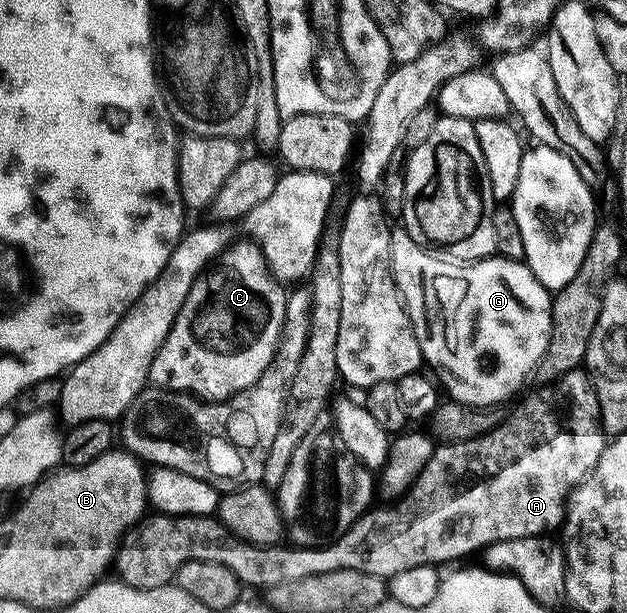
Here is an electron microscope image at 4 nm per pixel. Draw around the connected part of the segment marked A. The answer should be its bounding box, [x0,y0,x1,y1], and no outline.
[113,370,605,589]

